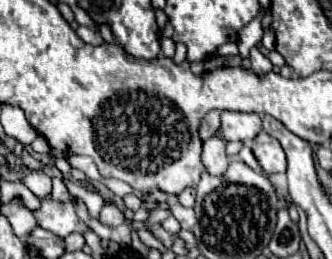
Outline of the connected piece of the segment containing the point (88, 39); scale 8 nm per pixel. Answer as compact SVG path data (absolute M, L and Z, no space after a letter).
M78 27L78 29L76 29L76 35L78 35L84 43L88 43L88 45L102 45L102 43L104 43L102 37L100 37L100 33L98 33L96 29L90 29L90 27Z

